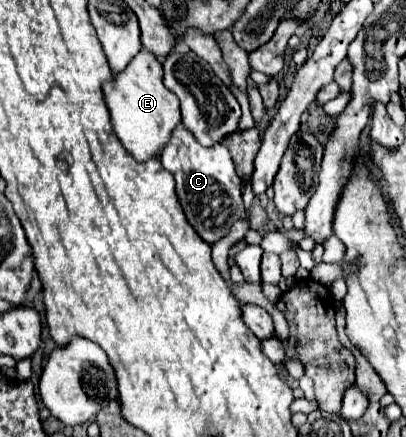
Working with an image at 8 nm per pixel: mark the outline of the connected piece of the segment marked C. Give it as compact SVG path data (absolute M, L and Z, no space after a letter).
M181 124L177 126L169 146L165 146L165 150L161 152L161 162L175 176L177 196L187 216L187 222L207 244L221 240L229 232L231 224L241 214L245 214L241 202L241 180L235 172L231 154L223 144L213 144L205 148Z

